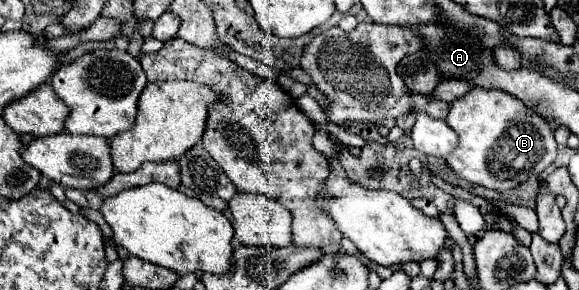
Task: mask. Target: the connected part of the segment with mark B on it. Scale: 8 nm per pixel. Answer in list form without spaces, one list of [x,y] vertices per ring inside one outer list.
[[[472,88],[450,102],[446,118],[458,134],[458,146],[446,156],[446,164],[456,176],[492,190],[512,190],[530,176],[542,176],[556,160],[558,146],[552,128],[532,108],[500,90]]]

